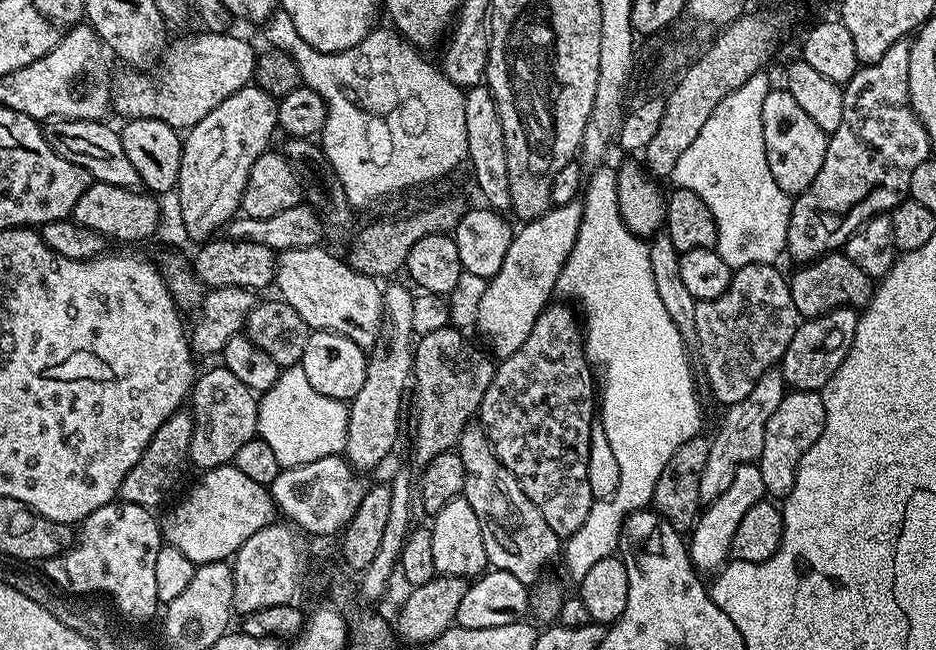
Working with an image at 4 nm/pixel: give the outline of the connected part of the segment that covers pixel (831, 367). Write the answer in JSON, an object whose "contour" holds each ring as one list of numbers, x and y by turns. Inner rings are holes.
{"contour":[[836,308,824,316,813,316,796,325,794,338,786,346,786,354,779,362,779,370,784,376,785,385,797,392,820,392,834,378,834,370,842,366,860,317,857,309]]}

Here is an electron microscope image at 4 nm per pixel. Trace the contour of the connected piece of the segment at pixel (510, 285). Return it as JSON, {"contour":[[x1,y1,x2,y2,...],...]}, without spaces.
{"contour":[[579,199,571,200,568,204,557,204,515,229,510,250,500,257,500,269,484,285,474,325,475,331,480,331,489,345,484,344,497,357,514,354,514,350,526,342,530,330,534,330,534,322,538,322,553,299,562,266,566,266,570,250,574,250,583,209]]}

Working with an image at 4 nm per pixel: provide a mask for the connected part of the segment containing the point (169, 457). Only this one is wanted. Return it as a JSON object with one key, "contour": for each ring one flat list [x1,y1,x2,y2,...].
{"contour":[[178,410,164,425,154,434,154,438,150,438,150,442,146,446,146,450,142,454,142,458,138,458,138,462,133,468,124,475,124,481,120,484,118,493,119,499,126,504,137,504,143,508,155,509,155,504,160,504,168,496,168,491,175,486,180,480,180,475,184,472,184,467,189,467,190,461,190,434,192,433,192,414,188,410]]}

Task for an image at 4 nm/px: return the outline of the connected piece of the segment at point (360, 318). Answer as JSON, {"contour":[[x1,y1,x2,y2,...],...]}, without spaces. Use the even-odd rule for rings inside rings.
{"contour":[[324,246,314,248,286,248,276,258,276,278,279,299,285,300,294,310,298,310,298,318,308,324,309,329,321,332,337,332,359,348,372,350,377,347,376,339,381,339,386,328,384,319,384,288,371,276,354,270,343,259,331,256]]}

